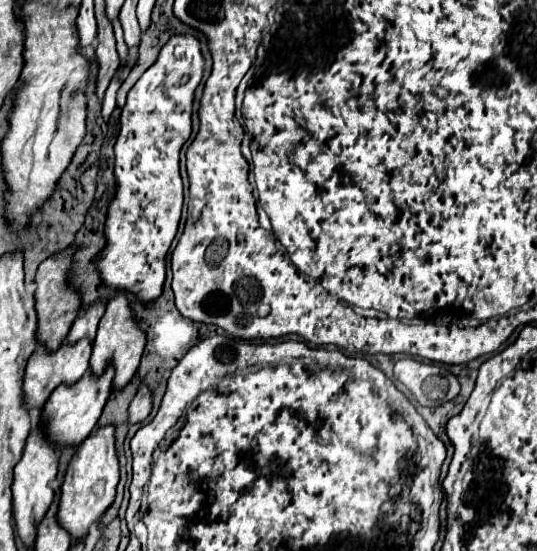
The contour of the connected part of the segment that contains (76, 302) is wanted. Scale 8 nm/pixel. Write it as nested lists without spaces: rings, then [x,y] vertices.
[[[72,248],[58,252],[56,256],[50,256],[48,260],[44,260],[38,266],[34,284],[34,298],[36,298],[36,314],[38,314],[38,332],[36,332],[36,342],[38,346],[46,348],[48,352],[58,350],[62,346],[62,342],[66,340],[66,334],[74,322],[74,318],[78,316],[78,308],[80,308],[80,296],[68,288],[66,280],[68,280],[68,268],[72,262]]]

